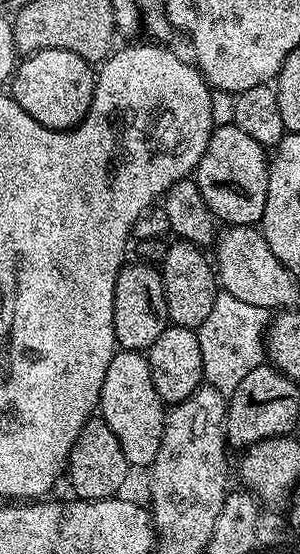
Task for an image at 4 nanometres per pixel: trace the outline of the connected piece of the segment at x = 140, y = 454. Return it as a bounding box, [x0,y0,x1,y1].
[97,349,165,467]

